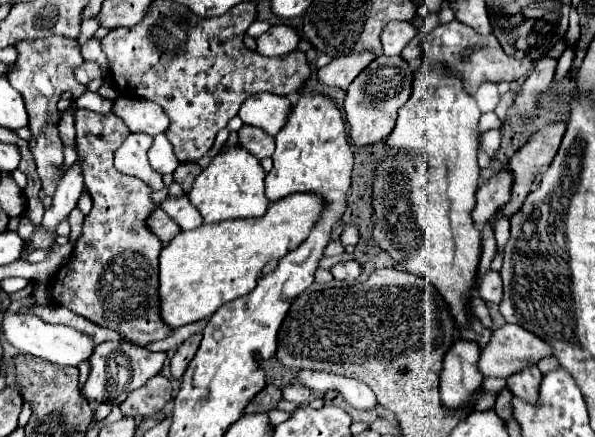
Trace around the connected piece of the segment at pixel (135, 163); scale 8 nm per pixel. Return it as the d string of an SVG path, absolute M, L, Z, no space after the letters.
M130 133L114 153L114 167L120 173L134 175L134 177L142 179L144 183L148 183L148 187L152 191L160 191L164 187L162 175L158 175L156 171L150 169L148 157L146 157L150 145L152 145L150 135L146 135L146 133Z

